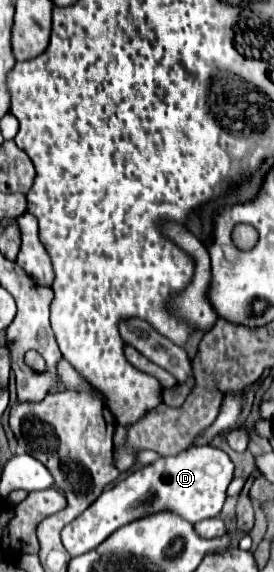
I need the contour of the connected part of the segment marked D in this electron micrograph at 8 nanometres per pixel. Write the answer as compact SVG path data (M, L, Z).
M192 446L174 458L158 458L152 464L132 472L112 488L104 490L98 500L86 508L74 522L62 530L62 544L70 556L80 556L102 544L112 532L156 514L160 510L182 516L190 524L218 516L226 500L226 488L232 480L232 468L228 454L214 446Z

